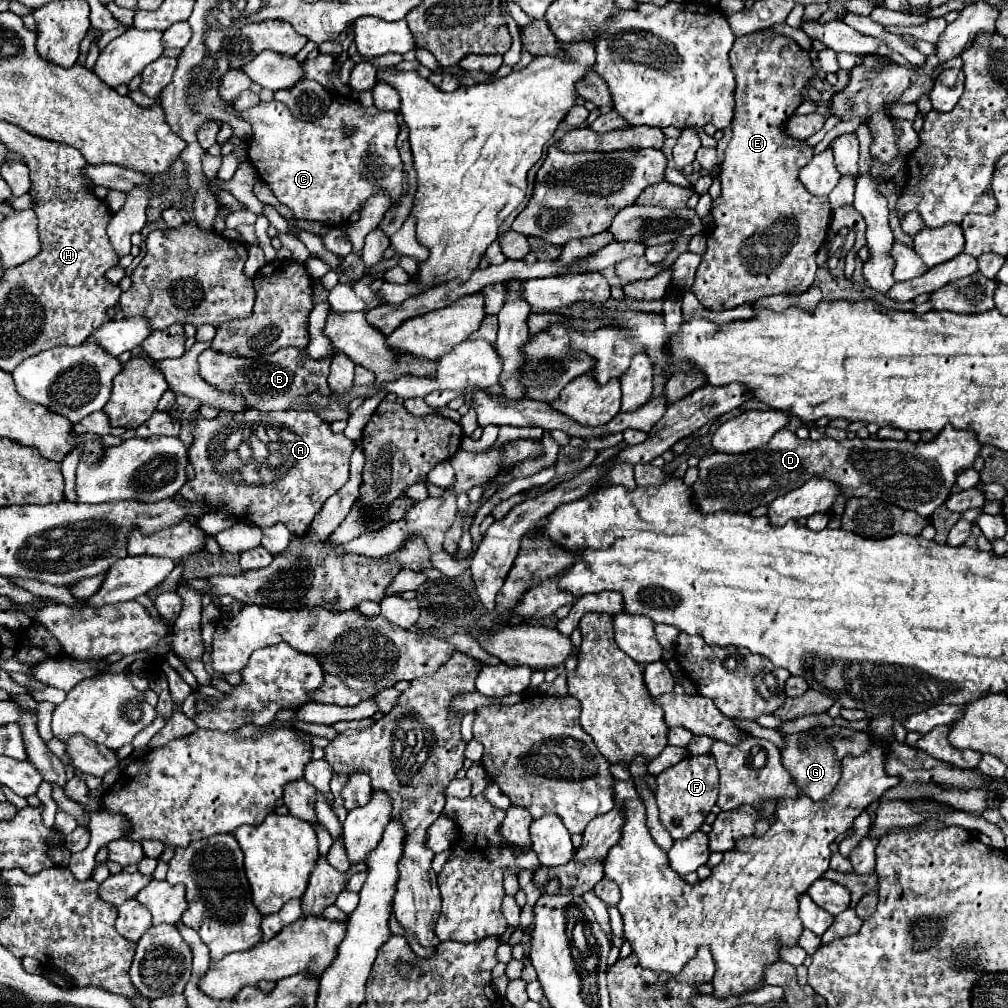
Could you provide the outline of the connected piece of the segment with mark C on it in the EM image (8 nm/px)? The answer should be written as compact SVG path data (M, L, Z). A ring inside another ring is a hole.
M328 89L328 93L332 99L330 109L314 123L292 117L280 101L260 103L246 111L242 119L250 121L254 129L248 155L276 199L286 205L296 219L338 227L340 223L348 223L354 211L362 211L366 201L378 191L386 191L392 207L396 207L404 195L404 175L402 159L396 149L398 113L360 107L356 101L332 89ZM342 125L350 125L356 133L346 137Z

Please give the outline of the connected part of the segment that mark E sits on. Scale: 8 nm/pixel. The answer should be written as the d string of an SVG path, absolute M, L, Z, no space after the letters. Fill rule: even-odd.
M758 31L736 39L730 51L730 65L736 77L736 113L732 121L734 137L726 147L720 165L722 193L712 201L712 229L706 229L706 251L696 271L690 291L710 311L724 311L774 293L802 293L814 283L816 253L826 243L832 209L826 197L814 197L800 183L798 173L814 157L804 141L784 135L782 125L802 103L802 89L814 77L810 53L794 39L770 31Z

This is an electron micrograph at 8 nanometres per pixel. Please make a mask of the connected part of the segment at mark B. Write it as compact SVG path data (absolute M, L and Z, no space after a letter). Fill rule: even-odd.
M212 349L202 351L198 357L200 375L214 387L222 391L238 391L248 399L248 407L256 407L260 411L280 411L288 409L290 403L298 395L308 395L312 391L320 391L322 395L328 395L330 387L326 383L328 369L330 369L332 357L326 359L306 359L304 351L298 349L282 349L274 355L264 355L256 359L244 359L244 357L230 357L226 353L218 353Z

